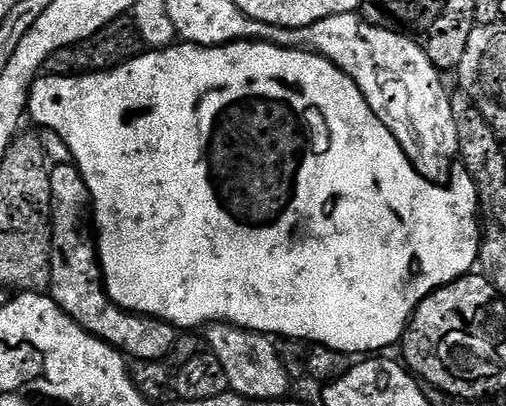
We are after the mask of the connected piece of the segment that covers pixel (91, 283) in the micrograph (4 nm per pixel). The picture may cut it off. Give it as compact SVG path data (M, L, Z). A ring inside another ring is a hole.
M74 164L68 166L53 165L48 172L50 192L52 193L52 285L50 296L70 316L70 320L77 322L87 334L93 334L108 346L114 347L128 360L146 360L147 362L164 362L167 354L176 346L177 327L169 322L162 322L159 318L149 318L142 314L133 314L131 310L124 310L112 301L108 291L104 289L102 271L97 251L94 249L94 230L90 225L90 207L92 197L86 188L86 180L82 172Z

